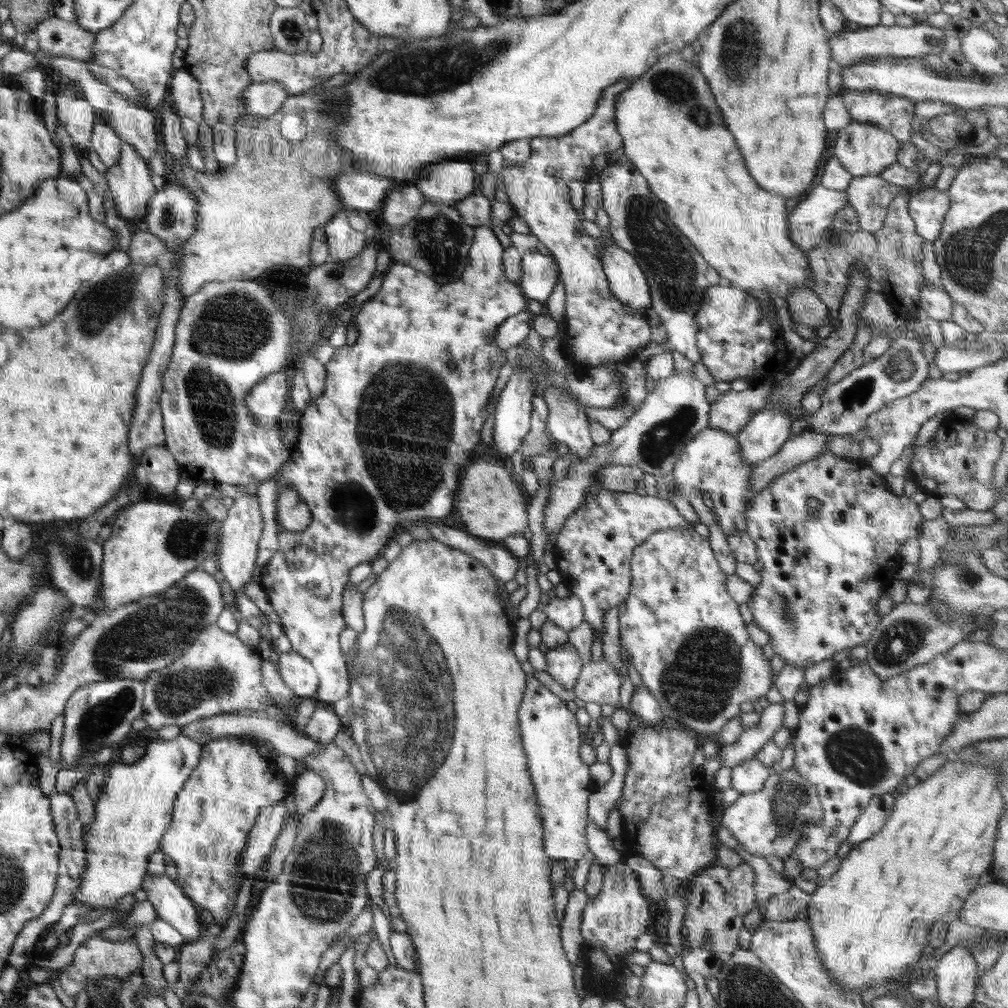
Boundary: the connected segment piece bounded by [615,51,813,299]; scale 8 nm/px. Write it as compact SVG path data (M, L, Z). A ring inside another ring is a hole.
M679 51L662 55L616 99L615 123L622 136L623 154L647 180L652 194L667 206L669 219L723 281L748 292L774 292L785 299L791 288L807 286L808 276L813 276L808 252L797 248L789 237L786 198L764 190L750 176L699 67L684 61Z

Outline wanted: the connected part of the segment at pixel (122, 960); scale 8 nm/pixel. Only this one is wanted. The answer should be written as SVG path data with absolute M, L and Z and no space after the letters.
M92 934L91 938L82 942L76 950L72 964L60 970L55 977L60 981L68 1004L71 1005L79 992L85 990L87 983L96 982L104 977L118 977L120 980L126 980L130 973L142 971L142 960L141 951L133 940L113 942Z

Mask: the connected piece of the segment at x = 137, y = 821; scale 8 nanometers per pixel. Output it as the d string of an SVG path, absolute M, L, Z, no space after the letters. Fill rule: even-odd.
M178 735L172 739L158 739L150 743L142 758L131 763L110 763L99 800L95 801L95 815L92 824L84 826L84 840L87 853L87 868L81 876L81 884L75 893L74 903L86 904L92 910L112 907L122 896L140 890L142 878L147 876L148 856L158 851L158 842L171 823L174 801L184 783L198 766L203 745L191 738Z

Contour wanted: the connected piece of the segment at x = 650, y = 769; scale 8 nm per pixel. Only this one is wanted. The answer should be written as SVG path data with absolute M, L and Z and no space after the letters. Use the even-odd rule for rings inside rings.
M665 723L661 727L651 727L650 725L635 726L630 729L628 736L623 741L624 747L628 755L628 768L625 772L625 779L623 780L622 794L617 800L616 810L620 812L624 826L622 833L618 837L625 846L623 856L627 857L632 854L639 854L643 856L648 862L651 862L662 874L670 874L674 878L678 878L680 886L686 885L693 876L698 875L700 872L706 870L711 865L715 864L712 860L717 854L716 844L719 840L716 837L716 828L719 825L719 816L716 814L717 804L715 803L716 790L710 787L710 782L706 781L703 777L701 769L692 764L692 757L697 749L697 742L688 733L688 730L682 724Z

